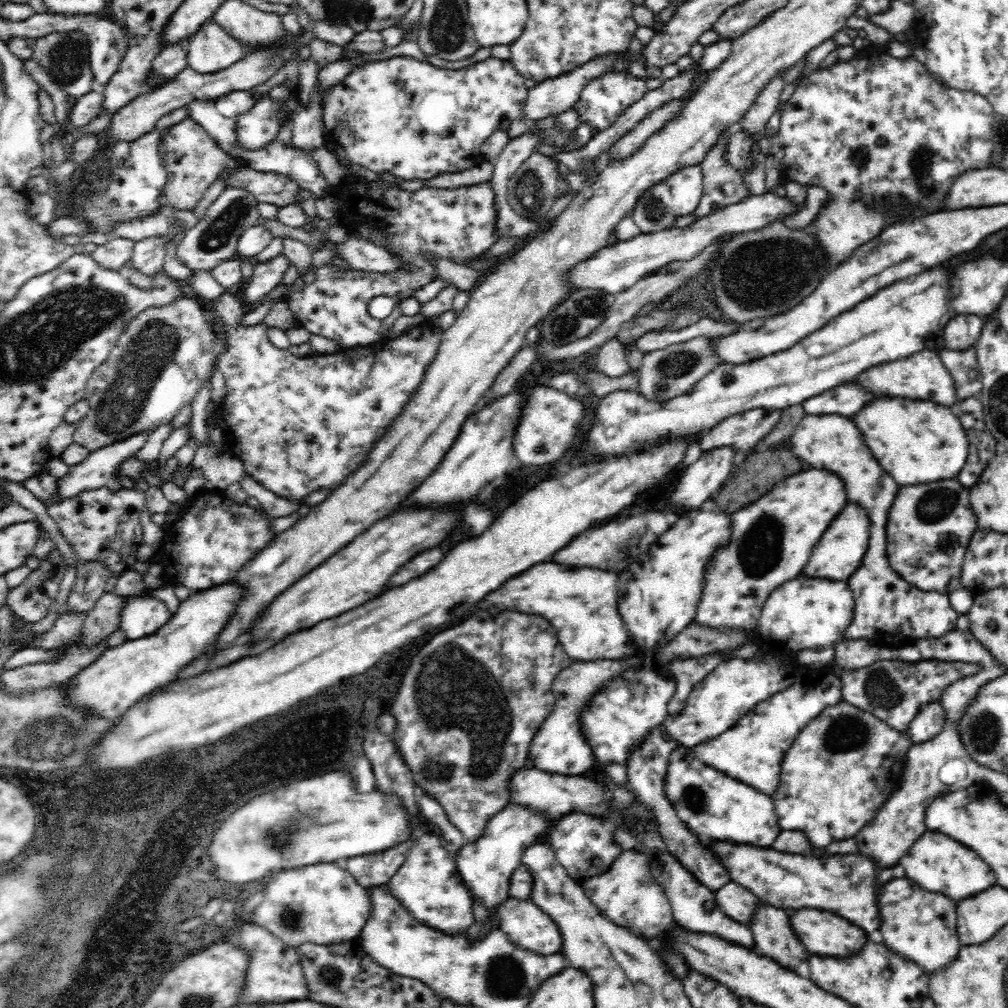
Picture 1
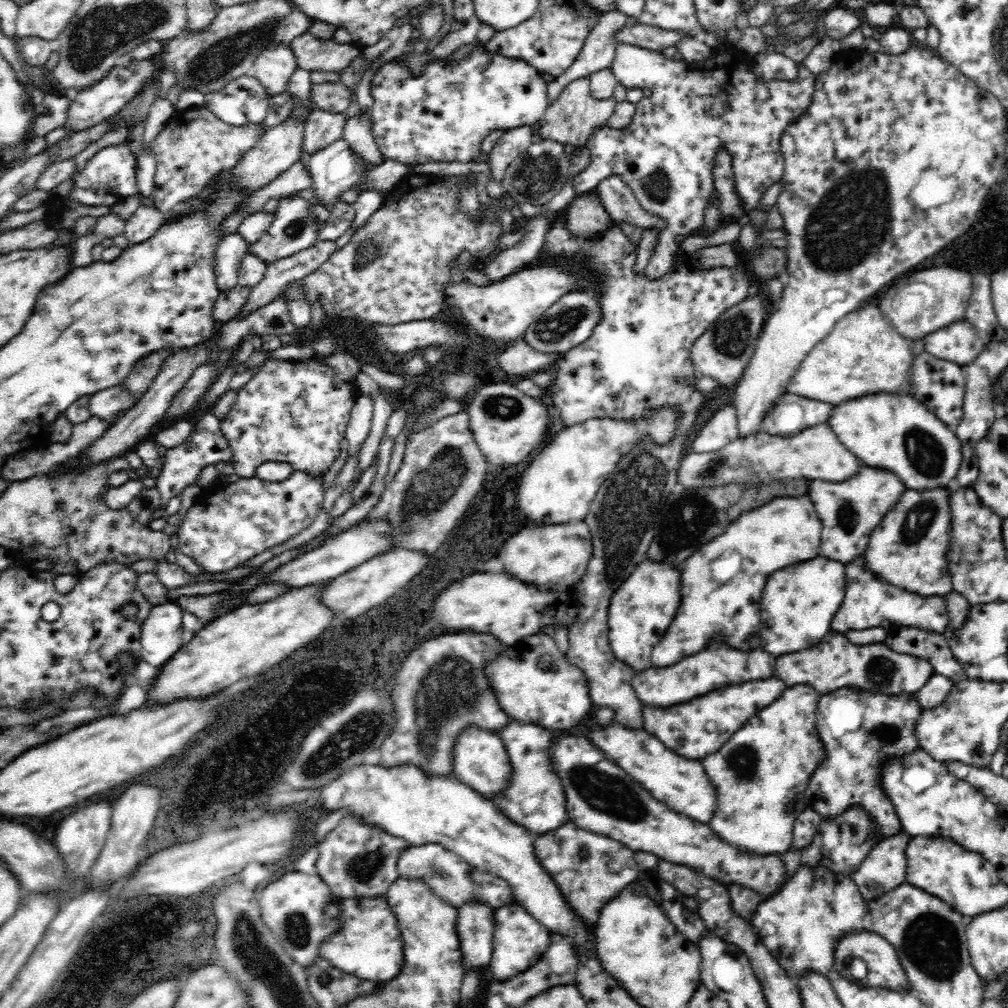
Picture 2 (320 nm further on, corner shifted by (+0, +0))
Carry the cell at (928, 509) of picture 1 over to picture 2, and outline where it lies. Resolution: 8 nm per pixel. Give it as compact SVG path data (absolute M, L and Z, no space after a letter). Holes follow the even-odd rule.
M906 489L892 512L870 536L862 554L862 565L870 573L904 591L923 597L945 597L953 590L946 565L950 540L950 505L948 489Z

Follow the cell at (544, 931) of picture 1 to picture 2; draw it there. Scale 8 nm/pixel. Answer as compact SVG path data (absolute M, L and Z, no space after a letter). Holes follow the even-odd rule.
M516 903L502 906L494 912L493 953L488 964L487 977L504 982L534 966L550 944L551 932L538 924L527 910Z

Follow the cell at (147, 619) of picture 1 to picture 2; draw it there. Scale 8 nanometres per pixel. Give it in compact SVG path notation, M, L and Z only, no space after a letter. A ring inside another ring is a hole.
M174 603L153 605L142 625L142 661L160 667L183 645L183 611Z

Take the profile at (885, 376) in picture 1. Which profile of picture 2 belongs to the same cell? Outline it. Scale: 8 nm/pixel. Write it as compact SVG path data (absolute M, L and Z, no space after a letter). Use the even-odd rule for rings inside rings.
M871 302L843 316L834 324L834 328L814 345L801 364L798 364L796 372L785 387L785 393L834 406L841 404L844 400L880 392L908 394L908 372L912 366L913 356L910 353L910 340L902 337L896 329L896 324L885 318L877 305Z

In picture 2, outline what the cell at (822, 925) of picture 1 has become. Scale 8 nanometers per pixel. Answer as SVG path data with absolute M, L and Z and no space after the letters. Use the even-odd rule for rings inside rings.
M854 932L846 938L840 939L835 952L834 969L848 980L854 980L850 975L849 966L854 958L862 958L866 962L867 975L862 980L856 980L860 985L867 987L882 987L892 990L893 992L911 992L913 988L910 981L907 979L906 971L901 965L901 960L898 958L896 949L884 938L876 933Z

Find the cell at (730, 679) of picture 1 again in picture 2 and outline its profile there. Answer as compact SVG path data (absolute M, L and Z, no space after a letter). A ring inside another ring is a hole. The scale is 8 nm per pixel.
M778 678L753 680L712 690L685 703L660 707L643 704L642 726L661 740L666 748L690 760L701 760L714 754L749 718L778 700L788 686Z

